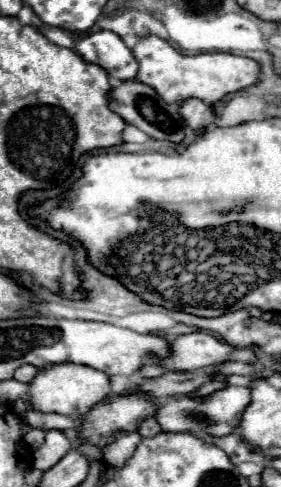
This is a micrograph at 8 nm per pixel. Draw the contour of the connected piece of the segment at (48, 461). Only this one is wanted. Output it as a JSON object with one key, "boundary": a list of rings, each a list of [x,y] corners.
{"boundary":[[[48,431],[44,443],[34,451],[34,467],[40,471],[52,469],[72,447],[62,431]]]}

